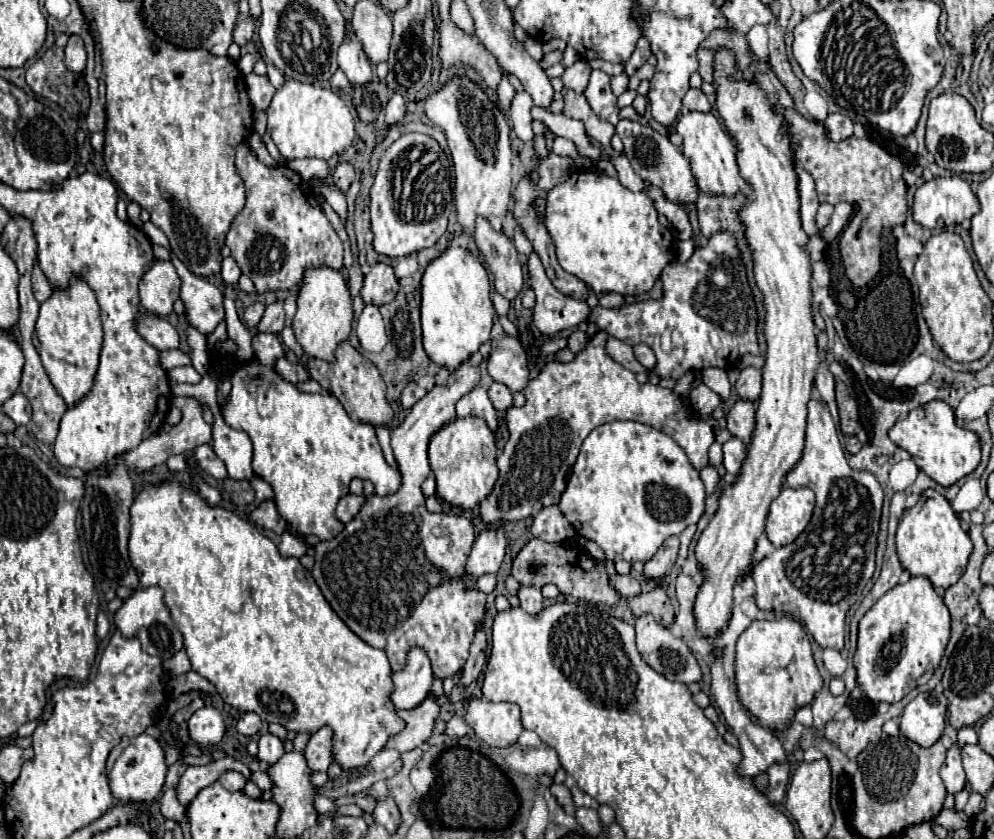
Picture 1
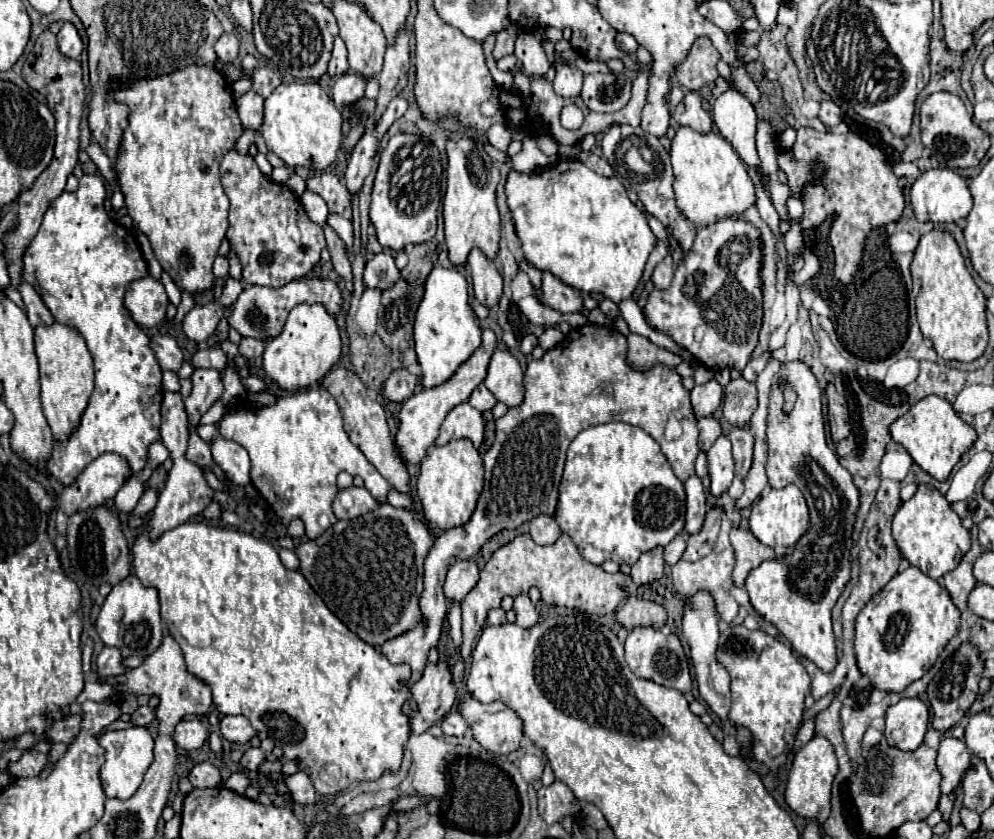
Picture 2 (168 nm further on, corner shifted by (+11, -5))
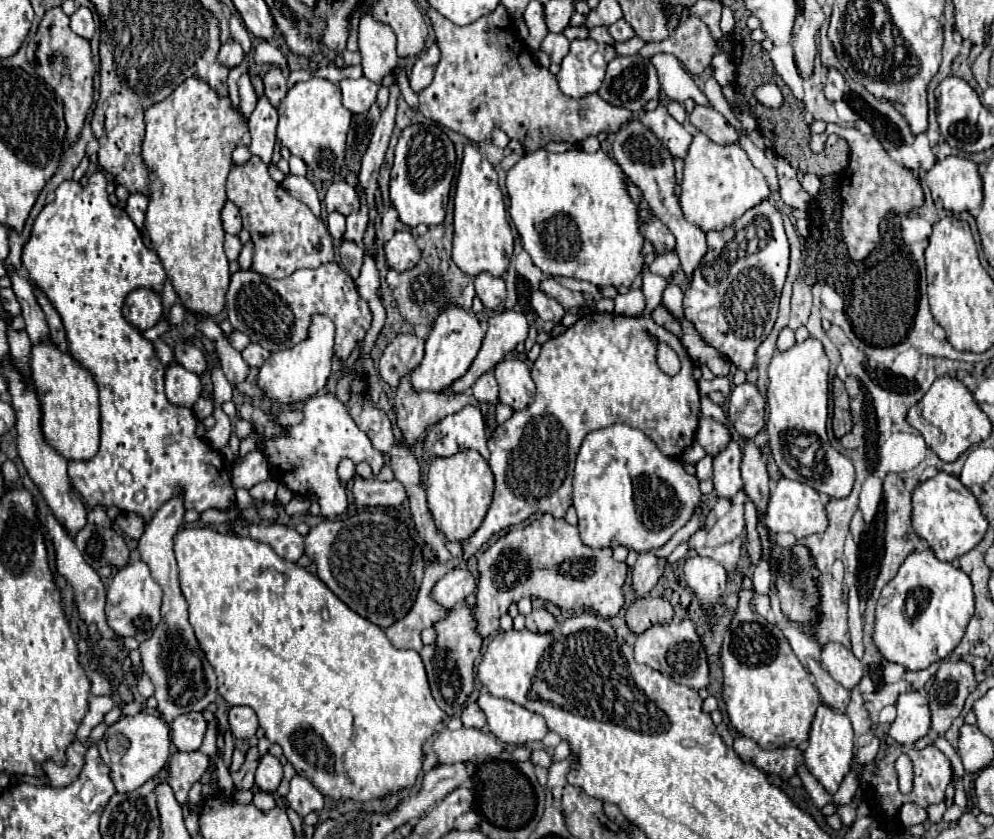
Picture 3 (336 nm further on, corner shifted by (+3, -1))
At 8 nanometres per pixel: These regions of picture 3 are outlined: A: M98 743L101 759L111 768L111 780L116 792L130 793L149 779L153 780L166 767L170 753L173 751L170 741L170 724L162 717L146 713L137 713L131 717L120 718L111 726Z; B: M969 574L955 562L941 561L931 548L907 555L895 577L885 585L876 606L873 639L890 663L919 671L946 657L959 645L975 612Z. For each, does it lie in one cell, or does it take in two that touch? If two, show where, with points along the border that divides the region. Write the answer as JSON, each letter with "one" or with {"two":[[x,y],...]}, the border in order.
{"A":"one","B":"one"}

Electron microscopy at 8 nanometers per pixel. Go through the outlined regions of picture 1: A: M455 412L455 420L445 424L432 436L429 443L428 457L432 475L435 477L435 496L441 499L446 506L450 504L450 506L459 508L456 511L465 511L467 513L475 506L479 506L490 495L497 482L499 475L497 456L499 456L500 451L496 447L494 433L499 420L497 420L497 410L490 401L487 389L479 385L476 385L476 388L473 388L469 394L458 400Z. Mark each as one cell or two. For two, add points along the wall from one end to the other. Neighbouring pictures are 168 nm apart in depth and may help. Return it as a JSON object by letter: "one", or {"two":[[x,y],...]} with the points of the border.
{"A":{"two":[[456,417],[481,417],[493,433]]}}

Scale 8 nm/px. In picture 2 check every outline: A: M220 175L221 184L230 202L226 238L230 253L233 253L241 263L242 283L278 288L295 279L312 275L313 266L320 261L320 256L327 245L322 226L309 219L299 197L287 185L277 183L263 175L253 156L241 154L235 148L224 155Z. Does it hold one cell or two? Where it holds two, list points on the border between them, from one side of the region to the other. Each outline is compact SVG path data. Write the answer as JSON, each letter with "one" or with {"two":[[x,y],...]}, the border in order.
{"A":"one"}

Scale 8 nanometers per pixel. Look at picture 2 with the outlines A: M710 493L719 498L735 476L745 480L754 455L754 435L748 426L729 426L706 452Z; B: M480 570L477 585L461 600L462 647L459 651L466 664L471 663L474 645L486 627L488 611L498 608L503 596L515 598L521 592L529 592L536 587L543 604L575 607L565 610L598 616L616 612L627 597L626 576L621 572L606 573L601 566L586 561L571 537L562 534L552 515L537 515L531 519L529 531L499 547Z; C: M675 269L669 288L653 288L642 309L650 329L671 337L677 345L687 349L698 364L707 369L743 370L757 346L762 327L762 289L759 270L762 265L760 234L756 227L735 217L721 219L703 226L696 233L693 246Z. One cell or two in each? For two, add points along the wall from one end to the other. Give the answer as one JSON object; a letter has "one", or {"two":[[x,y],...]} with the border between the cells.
{"A":{"two":[[725,433],[726,438],[731,443],[731,455],[736,475]]},"B":{"two":[[528,532],[538,544],[544,545],[551,544],[562,534]]},"C":"one"}

